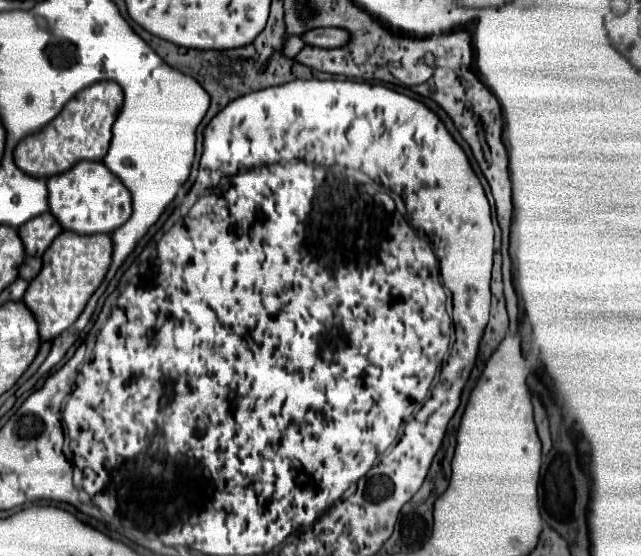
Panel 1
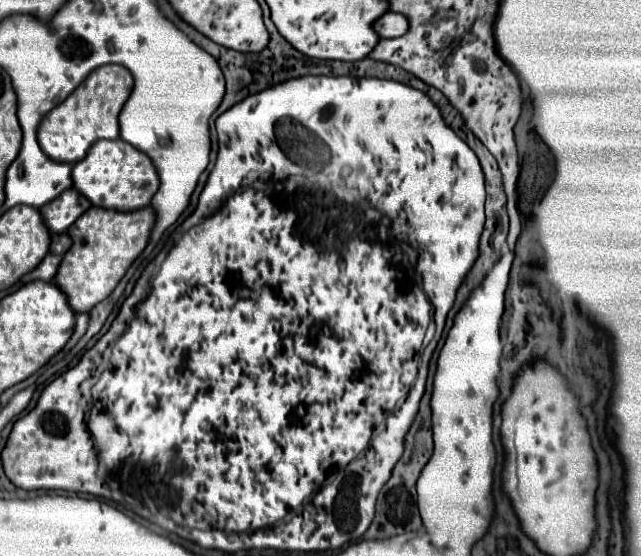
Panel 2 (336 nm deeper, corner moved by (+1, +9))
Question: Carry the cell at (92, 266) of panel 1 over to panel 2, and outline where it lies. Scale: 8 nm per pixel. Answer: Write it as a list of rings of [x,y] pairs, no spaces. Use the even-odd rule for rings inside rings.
[[[148,205],[138,211],[114,211],[92,207],[78,223],[70,227],[74,245],[64,255],[56,275],[56,283],[68,295],[68,303],[76,313],[88,313],[94,305],[104,301],[126,275],[128,267],[146,249],[156,223],[154,209]]]

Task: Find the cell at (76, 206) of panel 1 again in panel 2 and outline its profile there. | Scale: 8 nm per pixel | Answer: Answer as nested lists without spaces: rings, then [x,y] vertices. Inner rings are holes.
[[[122,139],[94,143],[88,155],[74,165],[72,179],[74,187],[82,191],[82,195],[86,195],[92,205],[116,211],[134,211],[150,205],[150,199],[160,187],[152,159]]]

